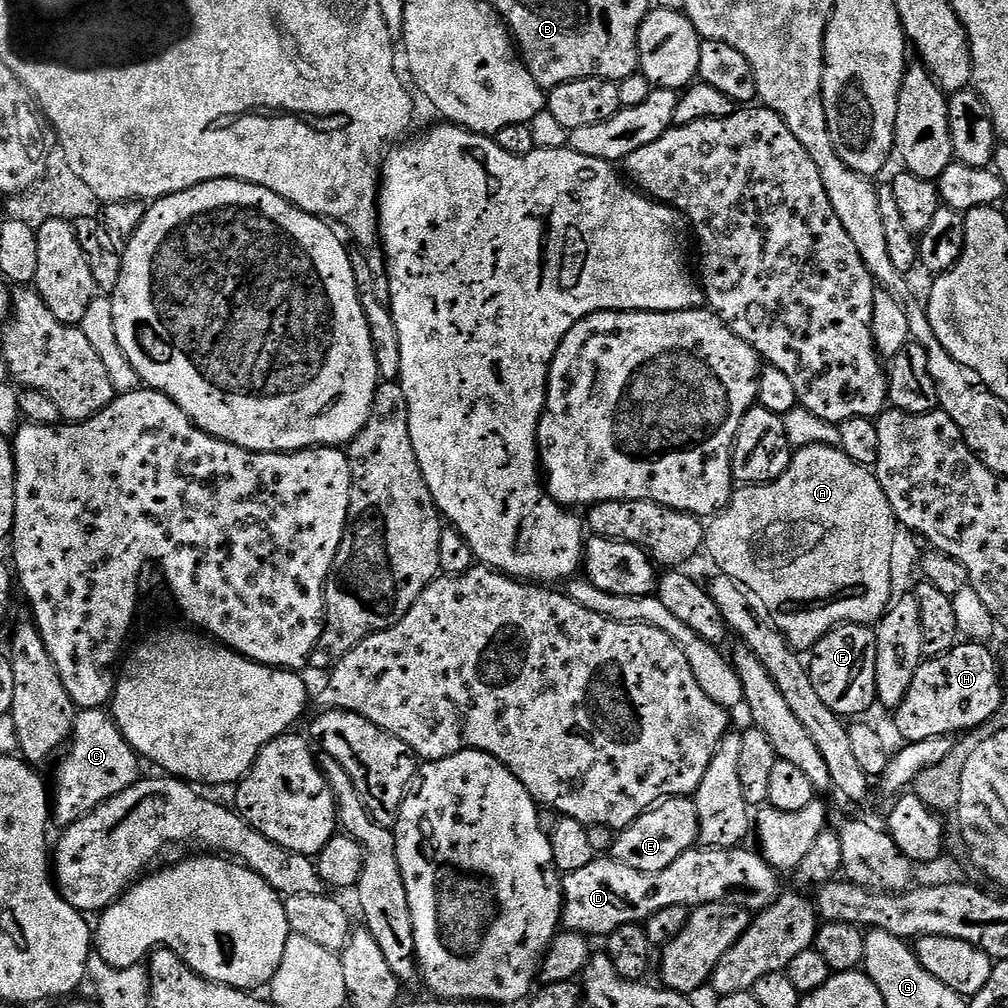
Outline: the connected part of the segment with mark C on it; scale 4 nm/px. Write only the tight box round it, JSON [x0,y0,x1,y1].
[54,708,142,826]

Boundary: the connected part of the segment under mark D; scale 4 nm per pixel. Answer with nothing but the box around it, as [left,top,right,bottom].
[560,846,782,938]

